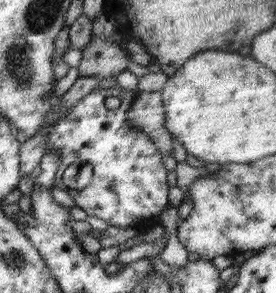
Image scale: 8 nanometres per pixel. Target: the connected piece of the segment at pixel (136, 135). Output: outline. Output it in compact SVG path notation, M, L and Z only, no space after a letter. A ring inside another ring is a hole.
M116 85L108 89L96 88L82 100L68 106L62 116L52 122L46 140L46 153L58 153L59 168L55 175L55 186L64 189L75 201L75 206L84 209L87 215L94 215L108 221L114 227L130 227L140 229L142 225L152 225L154 217L160 215L168 207L168 181L166 181L166 167L162 165L162 153L154 145L154 140L148 134L137 130L128 124L128 109L138 93L128 92ZM108 97L119 97L120 106L108 109L105 105ZM80 159L93 167L93 177L88 186L81 190L67 187L62 181L64 170L75 160Z

